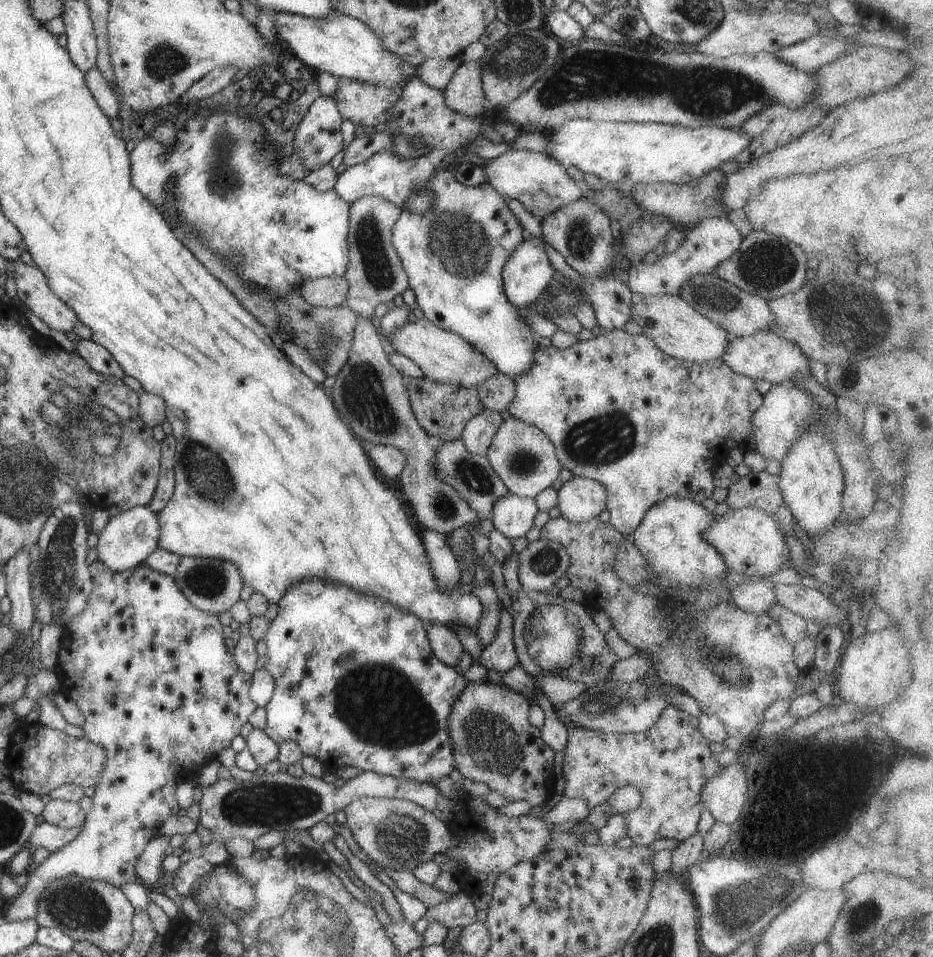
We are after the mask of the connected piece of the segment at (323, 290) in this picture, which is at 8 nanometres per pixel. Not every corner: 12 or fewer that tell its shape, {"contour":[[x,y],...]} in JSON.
{"contour":[[345,276],[308,280],[300,296],[315,307],[345,304]]}

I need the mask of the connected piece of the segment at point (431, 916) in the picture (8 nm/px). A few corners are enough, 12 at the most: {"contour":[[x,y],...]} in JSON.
{"contour":[[457,892],[450,902],[427,907],[422,927],[448,930],[476,921],[474,903]]}

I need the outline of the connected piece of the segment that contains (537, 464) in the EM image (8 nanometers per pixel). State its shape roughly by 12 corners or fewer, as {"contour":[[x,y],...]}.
{"contour":[[512,416],[485,455],[509,492],[534,498],[563,468],[551,438]]}

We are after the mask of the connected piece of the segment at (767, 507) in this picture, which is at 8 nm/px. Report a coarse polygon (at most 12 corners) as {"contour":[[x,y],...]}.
{"contour":[[750,471],[729,487],[729,510],[773,516],[784,503],[778,475]]}

